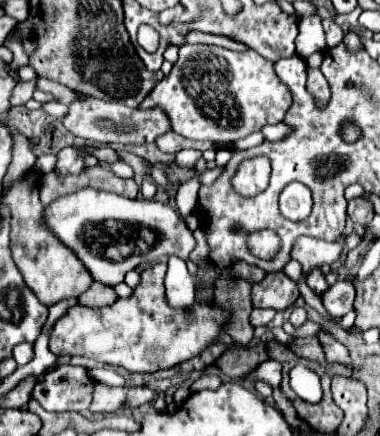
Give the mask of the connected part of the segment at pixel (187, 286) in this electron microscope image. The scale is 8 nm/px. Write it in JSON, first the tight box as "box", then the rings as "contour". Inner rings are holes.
{"box":[166,256,218,308],"contour":[[[172,256],[168,260],[168,272],[166,272],[166,296],[168,296],[168,302],[174,306],[174,308],[188,308],[192,306],[194,302],[194,296],[196,296],[196,284],[198,282],[214,282],[218,278],[216,270],[198,270],[196,276],[192,276],[186,268],[186,262]]]}

